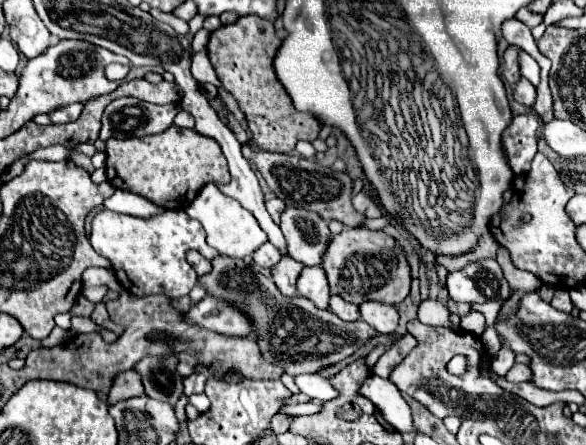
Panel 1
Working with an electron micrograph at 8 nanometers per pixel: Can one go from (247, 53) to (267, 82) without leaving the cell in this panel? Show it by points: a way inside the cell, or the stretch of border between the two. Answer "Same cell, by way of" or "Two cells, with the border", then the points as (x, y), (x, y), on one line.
Same cell, by way of (257, 64)

